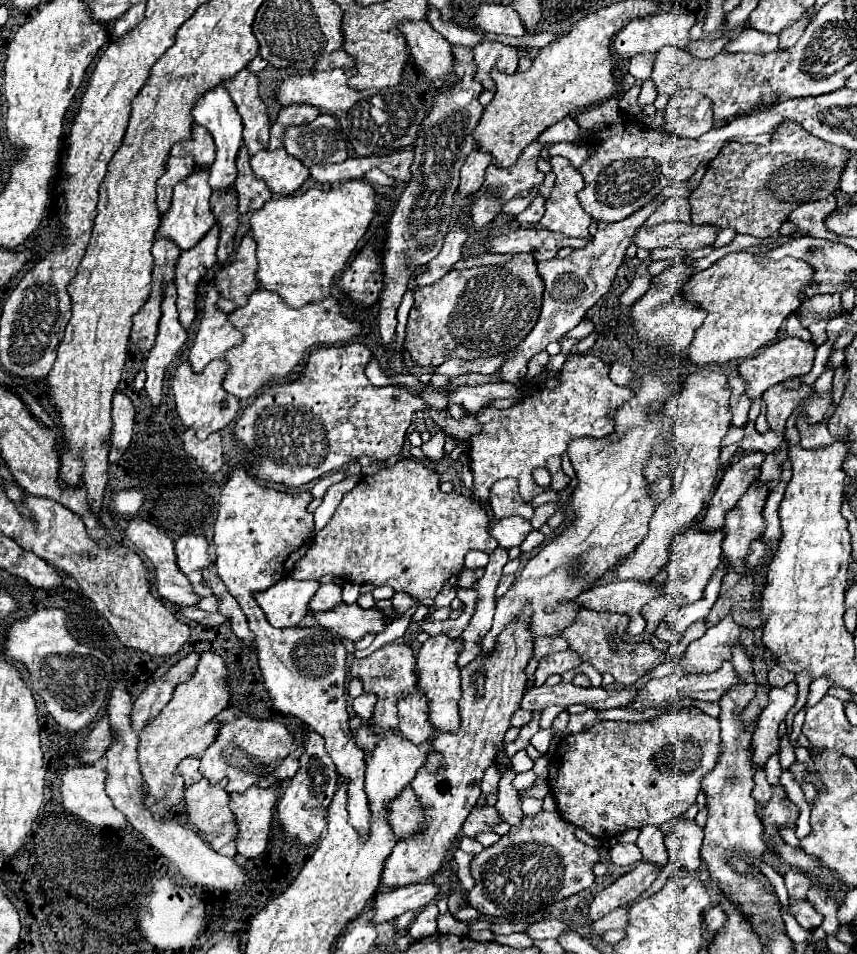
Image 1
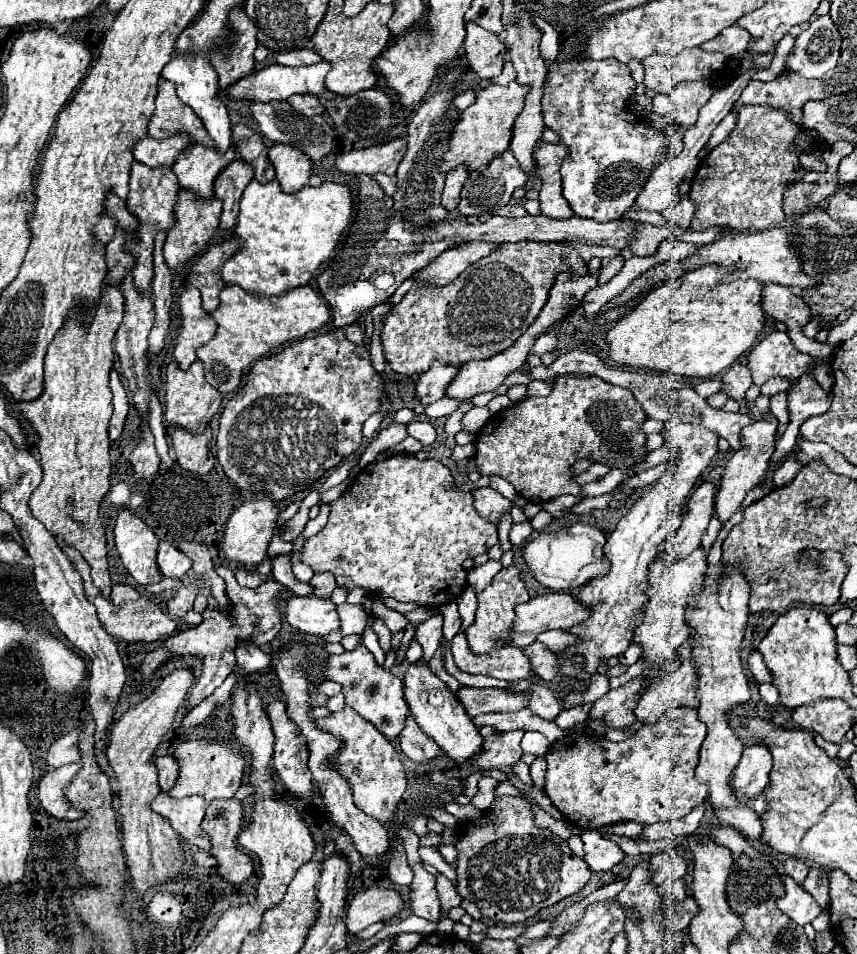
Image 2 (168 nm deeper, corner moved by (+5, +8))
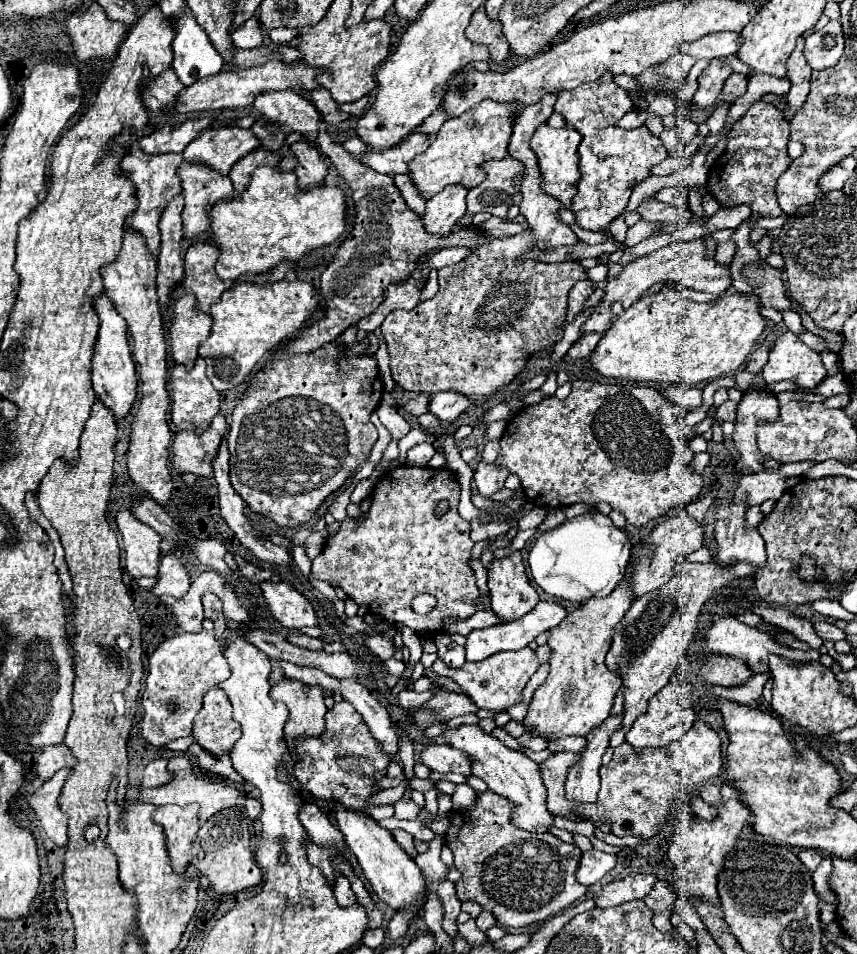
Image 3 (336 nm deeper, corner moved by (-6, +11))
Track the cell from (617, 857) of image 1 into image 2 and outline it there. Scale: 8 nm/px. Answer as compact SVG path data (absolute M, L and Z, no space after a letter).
M583 831L581 839L585 843L585 861L593 871L607 871L625 857L621 847L601 837L599 831Z

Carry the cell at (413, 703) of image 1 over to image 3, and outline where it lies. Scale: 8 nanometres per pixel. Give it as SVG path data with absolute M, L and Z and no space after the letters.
M432 742L428 748L424 748L424 752L420 754L422 762L432 770L432 772L440 772L440 774L448 774L448 772L458 772L464 776L472 774L472 760L466 752L460 752L448 744L436 744Z

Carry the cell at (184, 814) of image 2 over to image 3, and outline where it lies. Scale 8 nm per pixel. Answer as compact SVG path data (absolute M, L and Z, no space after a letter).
M190 804L184 808L160 806L152 814L152 820L156 820L156 824L164 828L170 864L176 874L184 874L188 860L200 854L200 842L196 840L200 824L196 814L198 804Z

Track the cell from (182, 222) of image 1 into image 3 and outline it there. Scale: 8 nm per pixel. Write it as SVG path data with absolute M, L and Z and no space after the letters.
M238 126L208 128L188 144L184 150L184 160L204 162L214 170L228 174L242 156L258 146L260 140L250 130L242 130Z

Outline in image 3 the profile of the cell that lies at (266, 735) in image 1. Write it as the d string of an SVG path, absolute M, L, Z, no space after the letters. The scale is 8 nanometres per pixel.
M176 756L168 760L168 772L172 772L172 780L160 788L152 788L152 790L140 790L138 800L144 800L146 804L154 804L154 806L166 806L166 804L178 804L178 806L186 806L186 804L198 804L198 820L204 822L210 816L214 816L216 812L224 810L224 808L232 808L240 796L238 790L234 790L232 784L228 782L218 782L218 780L210 780L206 776L194 776L192 772L192 760L188 756Z

